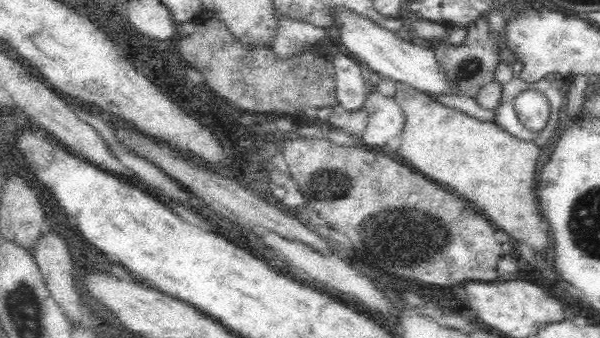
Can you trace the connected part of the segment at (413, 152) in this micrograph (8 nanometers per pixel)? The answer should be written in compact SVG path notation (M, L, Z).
M397 83L395 103L405 117L399 135L401 147L395 153L399 161L407 159L419 173L471 199L479 205L477 211L483 217L513 237L513 243L525 241L535 251L547 247L549 231L535 205L535 169L541 157L535 141L517 139L501 129L497 121L479 121L405 83Z

